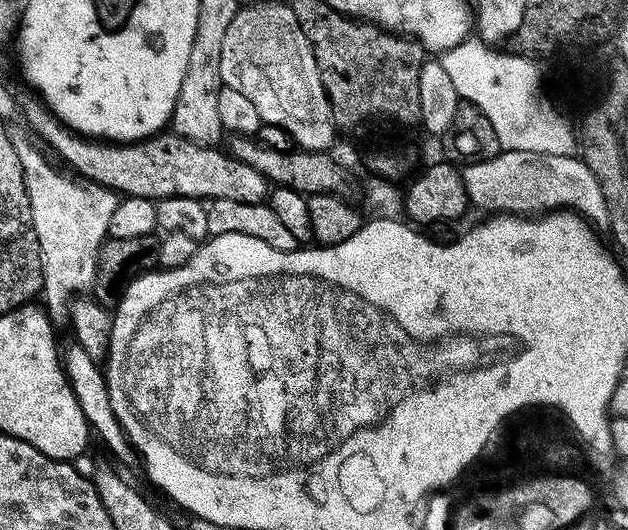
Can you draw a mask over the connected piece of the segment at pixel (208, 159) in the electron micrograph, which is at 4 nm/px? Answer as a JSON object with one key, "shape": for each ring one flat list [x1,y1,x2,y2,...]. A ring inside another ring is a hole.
{"shape":[[28,95,20,97,20,115,25,115,26,122,53,147,52,155,57,155,66,164,66,169,74,168,69,170,79,172,77,174,86,181,102,188,112,188,118,194,147,198,154,202,182,196,202,202,231,198,231,202,266,203,271,191,269,179,259,174,255,166,239,162,239,158,230,156,228,151,220,147,196,144,173,135,169,130,148,136,146,140,134,140,131,144,94,140,62,124,36,95]]}

